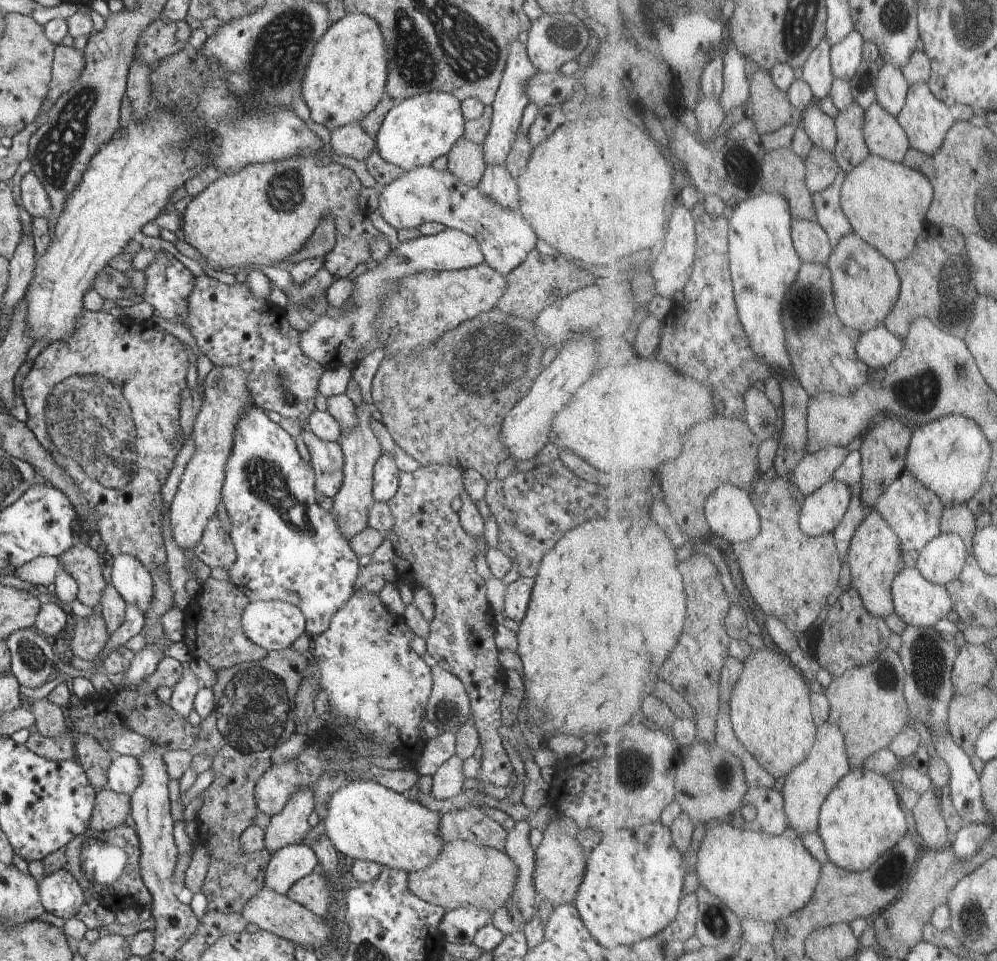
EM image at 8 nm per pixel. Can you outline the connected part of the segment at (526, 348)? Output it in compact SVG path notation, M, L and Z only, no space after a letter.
M497 307L462 322L437 341L423 344L422 354L414 358L386 356L373 378L378 390L382 388L385 399L374 407L382 413L381 421L394 442L422 467L433 463L450 464L463 470L475 468L488 483L496 479L496 466L511 456L502 442L503 422L513 406L527 395L535 374L539 373L544 347L534 334L531 322L510 316Z

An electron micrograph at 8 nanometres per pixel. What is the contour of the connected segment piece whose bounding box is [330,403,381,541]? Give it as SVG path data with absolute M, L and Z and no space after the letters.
M363 403L360 406L355 406L355 408L358 424L354 426L354 430L344 432L337 440L340 448L342 448L344 458L343 479L338 492L334 495L334 502L330 508L334 518L338 518L338 528L340 528L342 536L349 541L354 538L355 534L368 527L368 510L375 503L374 496L372 496L373 466L376 464L378 457L381 456L380 442L378 442L378 438L370 427L373 407Z

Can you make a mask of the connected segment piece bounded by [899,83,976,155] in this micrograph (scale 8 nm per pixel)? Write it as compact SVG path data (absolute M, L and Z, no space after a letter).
M928 83L913 86L912 92L909 94L908 104L904 112L900 114L899 119L906 127L906 130L909 131L913 148L917 148L927 155L935 155L944 148L946 139L954 126L960 121L972 120L976 116L974 114L976 114L976 110L974 110L973 106L946 104L932 90L931 83Z

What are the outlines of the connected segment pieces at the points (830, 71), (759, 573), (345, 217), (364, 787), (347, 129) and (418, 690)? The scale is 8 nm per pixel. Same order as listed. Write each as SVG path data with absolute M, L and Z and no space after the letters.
M830 38L822 42L814 54L810 57L810 62L803 68L803 77L808 84L814 88L819 100L831 96L837 79L833 65L833 44Z
M764 474L754 486L753 499L763 516L763 531L758 538L734 545L747 586L758 602L764 616L775 616L784 620L799 635L807 634L822 616L826 605L830 602L830 594L834 594L842 580L842 566L846 559L841 554L836 533L828 533L814 537L806 534L800 519L807 501L807 494L795 481L775 477L772 480Z
M290 156L286 160L268 164L250 164L236 174L221 175L192 199L184 210L181 230L185 241L198 251L212 270L224 271L234 266L256 264L275 266L290 260L292 254L304 248L322 218L330 216L336 227L336 244L324 259L323 268L335 279L349 276L360 263L370 260L370 242L376 237L374 224L366 224L368 213L358 206L358 192L362 185L352 169L333 162L322 166L320 157Z
M370 779L349 781L344 788L333 788L326 806L324 832L338 852L354 859L374 861L392 870L420 872L438 858L444 848L439 836L442 815Z
M352 122L331 131L331 146L336 155L367 162L376 149L376 142L362 128L361 122Z
M357 588L355 591L356 592L354 592L348 599L348 602L334 614L328 625L328 630L313 638L311 652L313 657L316 658L316 662L318 662L320 687L326 694L328 694L328 698L330 698L330 714L332 714L332 717L338 716L340 720L348 722L353 729L361 732L362 736L372 738L376 744L381 744L383 746L382 751L384 751L384 754L399 753L399 751L402 750L402 748L406 748L406 746L408 746L408 748L414 748L416 742L420 740L420 729L428 726L425 708L433 686L431 668L426 665L426 662L424 662L421 656L418 656L418 654L410 648L410 642L412 642L412 638L416 638L416 634L414 634L412 628L406 624L402 616L399 617L396 614L390 613L388 608L382 603L382 600L380 600L378 594Z

